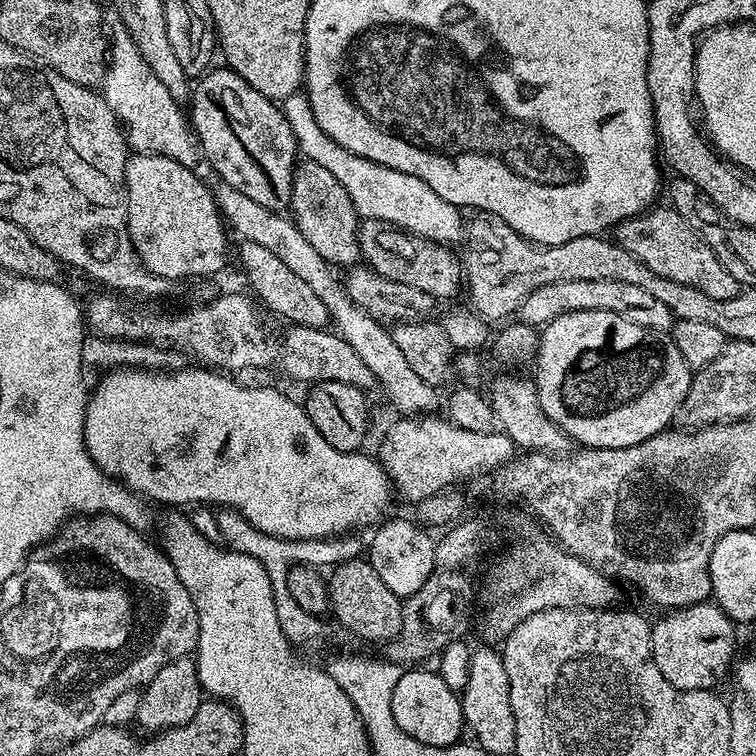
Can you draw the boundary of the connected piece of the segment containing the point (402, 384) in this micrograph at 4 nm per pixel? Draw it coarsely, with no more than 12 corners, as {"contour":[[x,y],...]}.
{"contour":[[216,182],[227,227],[322,298],[335,331],[405,417],[437,411],[391,331],[283,211]]}

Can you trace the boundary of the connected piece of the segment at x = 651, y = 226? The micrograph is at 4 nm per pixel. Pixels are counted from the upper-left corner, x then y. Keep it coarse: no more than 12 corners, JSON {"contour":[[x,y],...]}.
{"contour":[[653,206],[614,239],[656,276],[715,300],[742,286],[690,222]]}

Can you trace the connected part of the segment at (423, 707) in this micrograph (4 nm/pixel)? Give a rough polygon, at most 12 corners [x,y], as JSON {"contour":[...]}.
{"contour":[[403,671],[398,726],[430,746],[463,736],[463,703],[437,671]]}

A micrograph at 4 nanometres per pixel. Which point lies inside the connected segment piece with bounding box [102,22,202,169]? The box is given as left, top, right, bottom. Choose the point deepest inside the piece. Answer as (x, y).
(152, 122)

